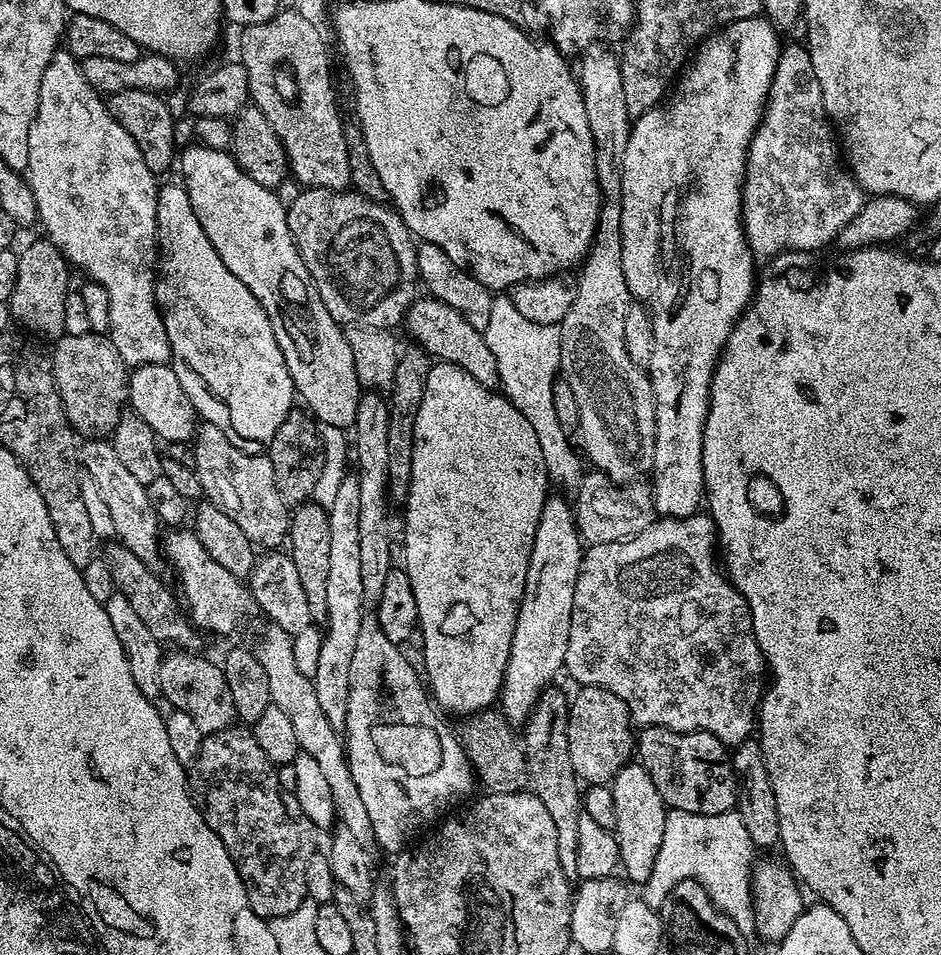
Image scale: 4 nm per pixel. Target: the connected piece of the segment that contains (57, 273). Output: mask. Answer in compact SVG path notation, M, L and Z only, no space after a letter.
M41 238L30 243L17 255L18 277L15 278L14 292L9 300L9 313L23 325L25 331L57 340L65 333L65 298L70 291L68 272L70 266L64 255L51 240Z

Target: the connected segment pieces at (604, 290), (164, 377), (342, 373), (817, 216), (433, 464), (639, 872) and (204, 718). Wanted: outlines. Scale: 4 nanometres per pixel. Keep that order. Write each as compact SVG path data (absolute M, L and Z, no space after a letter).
M597 42L587 48L579 57L580 68L578 64L578 79L580 81L580 93L584 99L586 106L586 122L590 122L590 134L594 138L594 166L596 167L596 181L600 187L602 203L600 213L598 214L598 226L596 233L592 239L592 245L588 247L588 255L584 257L582 267L579 269L580 281L575 281L574 302L570 306L570 314L566 314L566 318L560 323L560 371L559 375L568 383L570 391L574 393L574 399L578 402L578 418L580 419L579 439L584 439L584 448L582 452L590 461L591 467L597 472L605 472L617 484L624 486L629 482L636 482L641 479L643 474L651 473L652 463L654 462L654 434L656 433L656 403L654 402L654 390L652 389L652 380L649 378L647 371L641 365L635 364L630 358L630 354L626 350L626 333L624 333L626 323L626 310L630 303L628 287L626 286L626 274L622 274L622 174L620 167L622 166L622 158L626 155L626 142L632 133L633 121L630 119L626 110L626 98L622 95L622 70L620 69L620 61L617 53L611 52L611 47L605 46L603 43Z
M141 364L131 369L128 377L128 404L154 430L161 441L168 444L185 443L196 435L198 413L186 390L178 382L178 374L167 364Z
M192 142L179 153L178 168L179 164L179 179L186 194L190 194L190 206L194 206L194 214L198 222L202 222L202 230L206 230L206 238L210 238L214 250L218 250L218 258L226 262L230 274L234 274L234 278L238 278L238 282L242 282L242 286L258 298L262 310L266 310L274 338L282 350L286 370L290 370L295 395L304 399L303 407L321 425L351 429L362 395L358 374L354 370L354 354L350 354L350 346L344 337L345 329L330 318L330 310L326 310L316 284L298 254L290 234L287 207L273 189L254 182L250 174L242 171L231 151L211 149L202 143Z
M785 43L773 72L764 116L752 135L748 161L744 166L740 203L749 248L757 257L763 258L777 256L779 252L815 253L823 244L833 243L839 232L862 210L865 201L864 189L842 163L842 152L824 108L822 86L818 74L814 74L814 62L810 62L807 47L803 43Z
M443 362L433 363L432 369L428 372L428 377L426 378L426 390L422 394L422 406L418 406L418 418L414 422L412 481L410 482L410 490L408 491L408 499L402 508L402 511L404 511L404 561L402 561L402 567L404 573L410 578L410 587L414 589L414 602L418 606L418 636L421 636L421 638L424 639L424 668L422 664L422 672L426 677L426 684L430 689L431 699L434 701L437 709L443 710L445 713L447 713L446 711L453 712L454 715L460 716L459 718L467 718L477 712L491 709L493 705L497 703L500 695L500 688L504 685L506 664L510 658L510 646L514 642L514 626L516 625L516 619L518 618L520 599L522 598L524 587L526 586L526 570L528 569L528 563L530 562L530 550L534 546L536 527L542 518L542 506L548 501L549 495L550 481L548 479L548 471L546 470L546 462L542 458L542 450L538 446L538 438L534 435L534 426L530 426L530 422L526 422L526 418L522 418L520 411L510 403L507 396L501 394L497 389L482 386L482 382L478 382L478 378L466 374L466 370L462 370L458 366Z
M629 762L618 770L610 785L614 802L615 833L620 851L620 868L629 881L643 886L654 870L655 859L662 847L663 827L666 823L666 805L658 794L650 774L638 762Z
M196 650L169 651L162 662L160 691L170 698L177 712L190 714L198 730L207 734L233 727L236 711L234 698L230 698L230 686L226 686L223 667L200 654Z

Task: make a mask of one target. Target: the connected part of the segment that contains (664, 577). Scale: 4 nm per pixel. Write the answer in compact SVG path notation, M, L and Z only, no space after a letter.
M697 514L679 518L660 518L637 536L630 536L627 540L619 542L594 544L585 551L578 574L578 586L574 586L574 610L564 668L577 680L575 682L577 685L622 698L622 702L626 702L633 725L668 728L671 732L709 732L729 746L738 745L753 735L758 724L760 700L766 687L766 665L762 650L758 646L758 638L754 634L750 606L744 595L733 586L732 581L722 571L722 564L718 559L716 524L711 516Z

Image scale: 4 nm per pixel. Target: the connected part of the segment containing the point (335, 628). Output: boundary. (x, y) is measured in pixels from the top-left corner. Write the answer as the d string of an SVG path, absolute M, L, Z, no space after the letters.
M348 474L345 477L334 503L327 509L330 522L330 566L326 586L328 623L323 625L324 637L316 652L316 669L311 669L310 675L314 694L318 694L318 702L322 710L326 710L326 718L330 718L330 726L340 730L346 722L346 706L350 704L350 662L354 659L354 645L358 642L358 630L362 630L362 614L366 611L359 559L360 506L355 475Z

